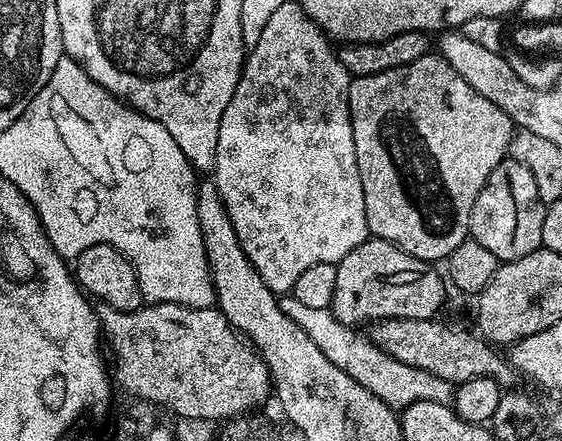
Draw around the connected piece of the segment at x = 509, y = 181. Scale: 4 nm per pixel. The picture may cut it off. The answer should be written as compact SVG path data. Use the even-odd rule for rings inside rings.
M505 156L491 171L474 200L468 232L471 240L486 248L500 263L522 259L522 255L530 255L542 246L545 208L544 200L538 195L538 183L534 183L534 175L530 175L530 170L522 167L518 159Z

